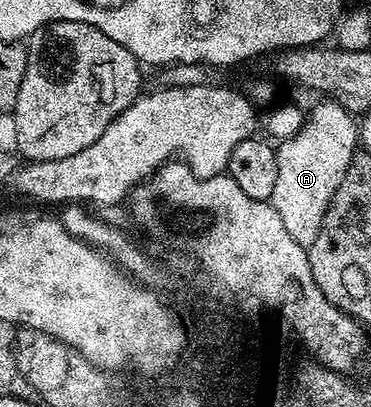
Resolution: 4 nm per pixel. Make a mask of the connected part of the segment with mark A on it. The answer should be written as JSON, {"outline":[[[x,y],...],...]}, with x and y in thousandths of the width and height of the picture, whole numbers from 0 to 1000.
{"outline":[[[863,246],[863,253],[830,280],[830,292],[806,302],[803,317],[790,329],[798,349],[784,349],[779,339],[763,342],[744,359],[744,391],[749,393],[749,442],[739,442],[739,472],[728,499],[760,536],[768,560],[782,580],[798,585],[809,597],[827,597],[849,587],[852,572],[863,568],[863,555],[873,545],[873,523],[884,516],[884,504],[895,499],[895,484],[916,450],[943,393],[943,376],[954,359],[954,290],[941,273],[930,270],[914,251],[892,246]]]}

